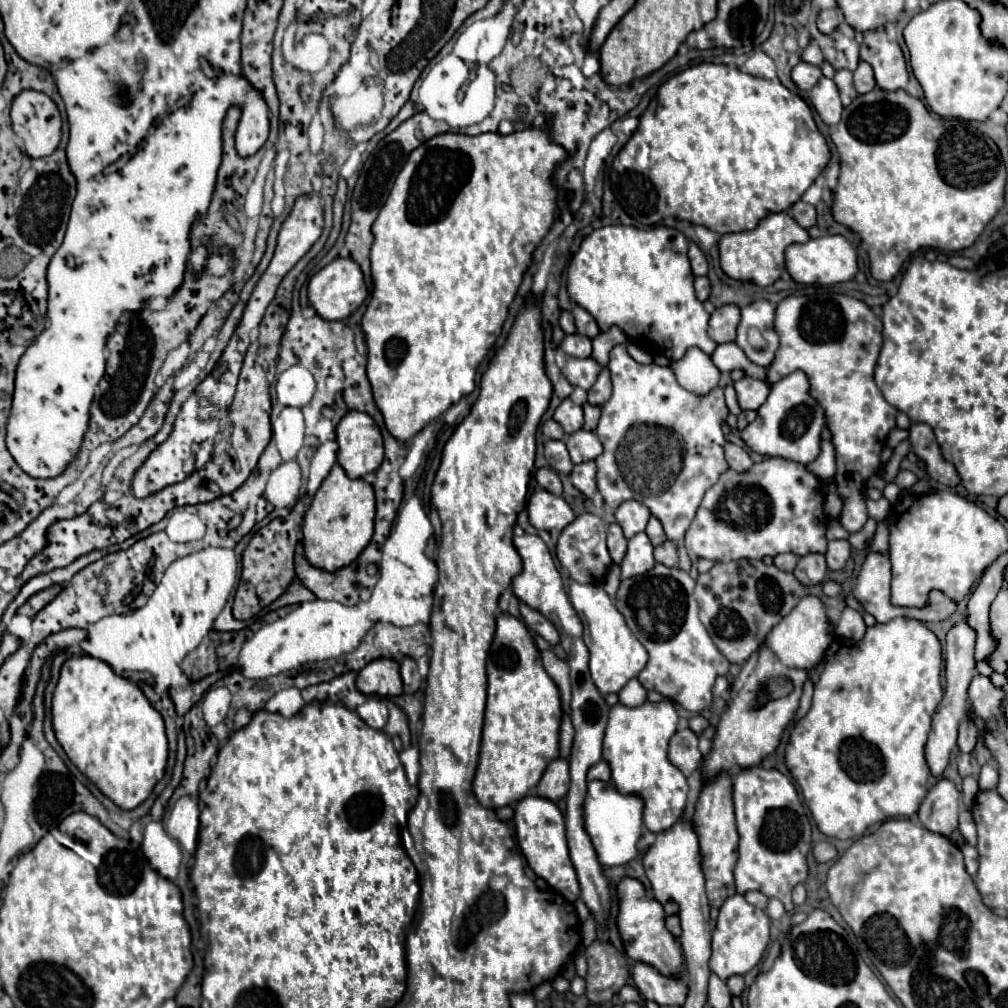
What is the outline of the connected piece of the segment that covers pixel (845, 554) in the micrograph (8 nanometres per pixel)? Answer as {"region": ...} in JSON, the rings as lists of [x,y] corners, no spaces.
{"region":[[[832,540],[828,542],[826,550],[826,564],[830,570],[840,570],[846,560],[850,558],[850,544],[848,540]]]}

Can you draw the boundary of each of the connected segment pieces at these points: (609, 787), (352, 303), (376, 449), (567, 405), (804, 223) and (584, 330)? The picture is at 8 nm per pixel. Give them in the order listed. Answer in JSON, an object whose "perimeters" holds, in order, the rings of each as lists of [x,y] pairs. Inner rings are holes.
{"perimeters":[[[[590,780],[584,800],[584,826],[594,844],[600,864],[622,866],[638,856],[638,840],[642,836],[644,802],[638,794],[622,794],[612,782]]],[[[336,258],[328,266],[324,266],[320,272],[316,272],[308,284],[308,300],[312,308],[324,316],[324,320],[344,320],[352,312],[358,310],[358,306],[366,300],[368,288],[364,284],[364,274],[352,258]]],[[[348,412],[340,424],[336,426],[336,442],[338,442],[338,464],[344,468],[348,478],[362,478],[368,472],[376,472],[384,460],[384,444],[382,434],[372,416],[364,412]]],[[[566,398],[566,400],[556,408],[554,420],[560,422],[560,426],[564,428],[566,434],[574,434],[574,432],[580,430],[582,424],[584,424],[582,406],[576,406],[570,398]]],[[[798,200],[792,208],[790,208],[790,214],[794,216],[794,220],[802,226],[802,228],[812,228],[816,224],[816,208],[812,204],[806,204],[802,200]]],[[[574,304],[574,306],[572,306],[572,314],[574,314],[574,318],[576,318],[576,328],[578,328],[578,334],[588,336],[590,340],[592,340],[592,338],[596,338],[596,336],[600,334],[596,320],[592,320],[592,316],[590,316],[584,308],[580,308],[578,304]]]]}

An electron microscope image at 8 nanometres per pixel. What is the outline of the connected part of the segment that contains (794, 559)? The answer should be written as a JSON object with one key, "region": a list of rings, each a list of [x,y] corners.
{"region":[[[788,552],[788,554],[778,554],[778,556],[774,558],[774,566],[778,566],[780,570],[786,570],[786,572],[792,572],[792,570],[796,568],[796,564],[798,564],[798,556],[792,554],[792,552]]]}

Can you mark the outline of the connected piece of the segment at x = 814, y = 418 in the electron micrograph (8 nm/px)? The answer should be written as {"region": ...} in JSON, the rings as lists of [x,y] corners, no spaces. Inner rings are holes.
{"region":[[[796,370],[782,380],[770,384],[768,400],[758,408],[758,418],[748,424],[738,436],[744,444],[762,456],[780,456],[800,464],[810,464],[820,454],[820,434],[826,428],[826,414],[818,400],[810,394],[808,376]]]}

